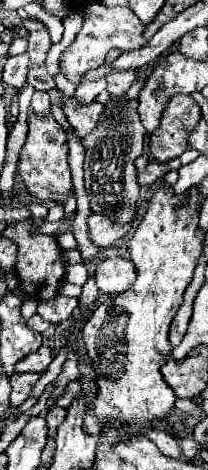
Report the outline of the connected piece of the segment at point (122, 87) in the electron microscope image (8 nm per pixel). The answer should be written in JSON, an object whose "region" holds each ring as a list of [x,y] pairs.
{"region":[[[115,71],[111,75],[107,75],[109,87],[107,91],[111,91],[111,99],[105,103],[101,121],[97,123],[97,127],[85,135],[79,137],[79,143],[85,147],[85,189],[91,197],[91,209],[93,213],[101,213],[107,215],[119,223],[127,223],[133,219],[135,211],[137,211],[137,197],[139,197],[139,183],[137,183],[137,169],[135,169],[135,159],[143,153],[145,147],[145,127],[139,119],[139,111],[137,111],[137,99],[125,99],[125,93],[129,91],[129,87],[135,83],[137,79],[137,71]]]}

